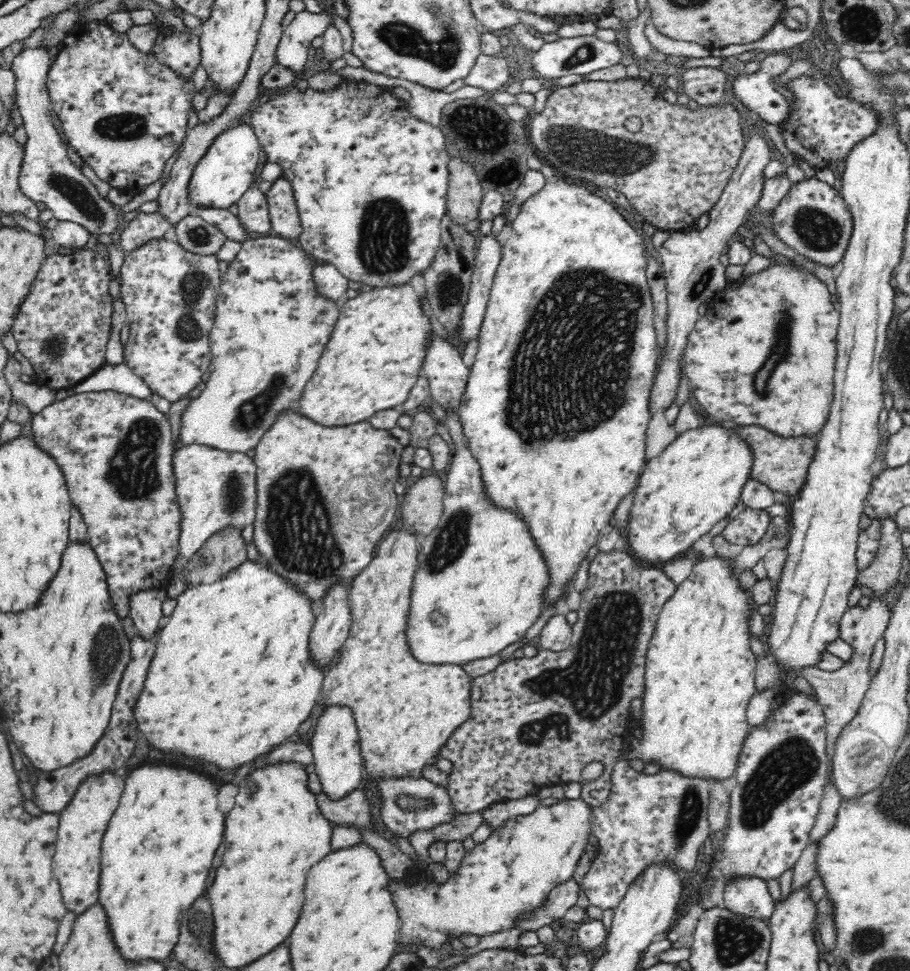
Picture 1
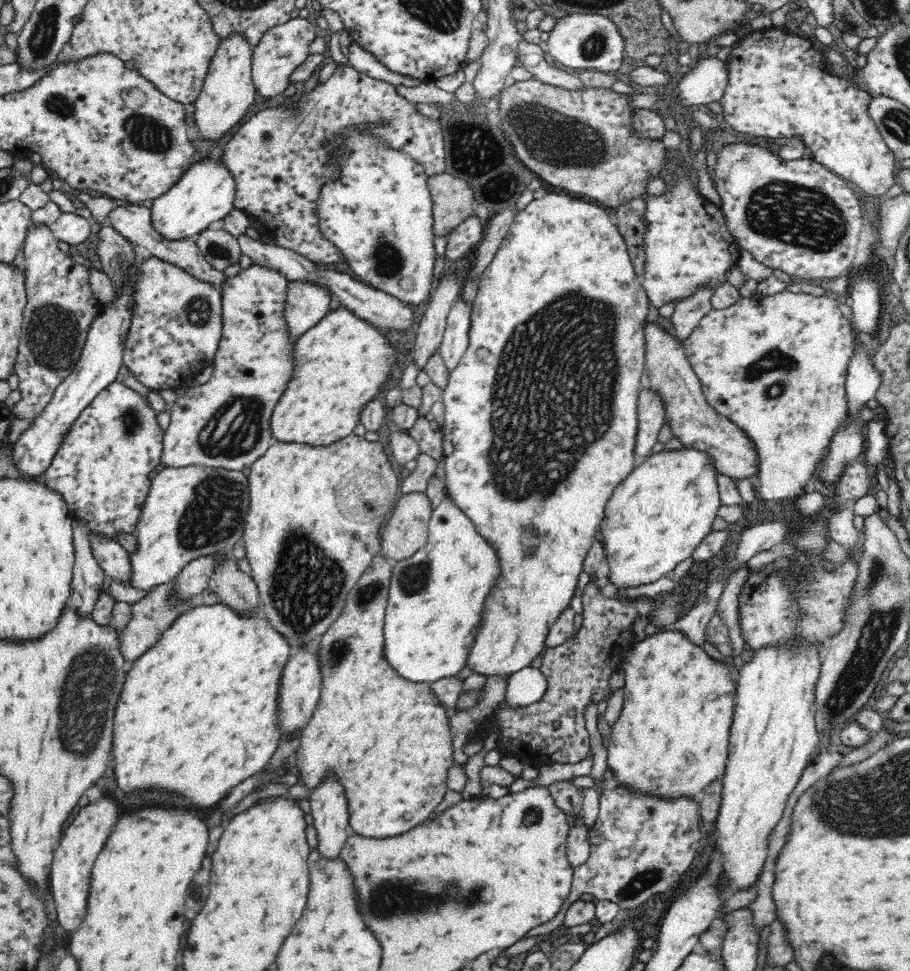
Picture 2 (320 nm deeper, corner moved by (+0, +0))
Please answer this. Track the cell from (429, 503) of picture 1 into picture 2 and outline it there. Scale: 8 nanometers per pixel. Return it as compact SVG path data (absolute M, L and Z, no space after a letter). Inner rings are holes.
M425 492L402 494L384 526L380 554L399 561L423 548L432 513L432 502Z

